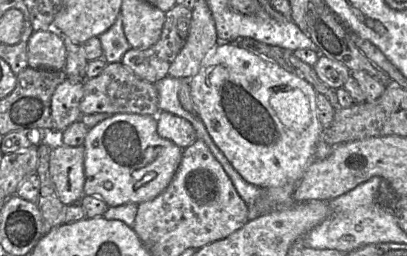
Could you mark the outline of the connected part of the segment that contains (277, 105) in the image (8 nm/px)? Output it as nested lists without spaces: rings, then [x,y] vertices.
[[[300,89],[273,93],[269,102],[288,129],[302,132],[309,126],[311,122],[310,102]]]

